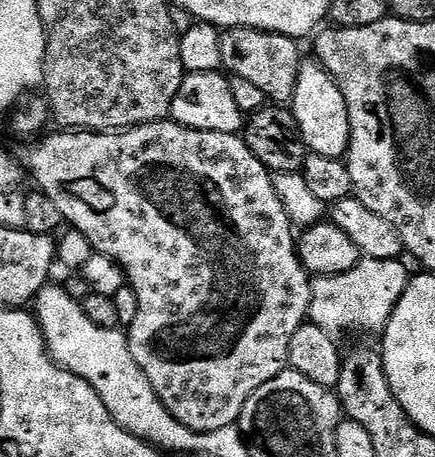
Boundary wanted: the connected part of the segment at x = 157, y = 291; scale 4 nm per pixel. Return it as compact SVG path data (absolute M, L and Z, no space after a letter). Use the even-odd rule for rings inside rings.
M172 119L152 121L146 125L137 125L134 129L108 133L56 132L50 132L26 144L29 146L19 153L19 160L28 176L37 180L36 188L45 193L47 199L54 200L55 207L59 207L62 222L82 232L96 252L115 259L125 268L125 276L133 290L137 306L135 319L127 326L129 350L135 363L139 363L147 379L151 379L151 387L155 387L167 411L171 411L171 415L179 419L183 427L196 433L210 433L237 425L247 407L247 399L251 399L251 395L255 395L255 391L259 391L263 383L275 379L275 375L279 375L289 365L291 341L295 339L295 331L306 324L309 304L313 298L311 275L301 262L301 256L297 254L298 238L295 233L293 237L295 226L283 207L283 199L279 199L273 186L274 174L270 173L266 165L259 163L259 159L247 147L244 136L188 129Z

